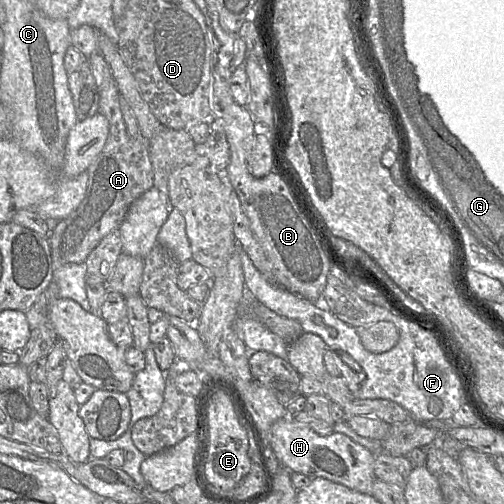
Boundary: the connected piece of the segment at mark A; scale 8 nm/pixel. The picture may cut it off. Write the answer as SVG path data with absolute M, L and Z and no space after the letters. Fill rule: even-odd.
M113 78L101 85L99 95L98 113L107 119L109 134L103 150L87 169L88 186L82 202L48 235L52 270L55 265L84 263L100 241L119 228L134 201L153 187L148 141L141 135L133 138L127 133L120 108L121 95Z

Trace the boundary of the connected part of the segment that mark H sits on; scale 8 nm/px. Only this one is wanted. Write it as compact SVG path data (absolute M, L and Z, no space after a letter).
M286 415L276 420L270 428L270 446L283 467L310 478L322 477L354 491L372 494L376 476L371 451L342 433L319 435L306 424L295 421L293 416Z

